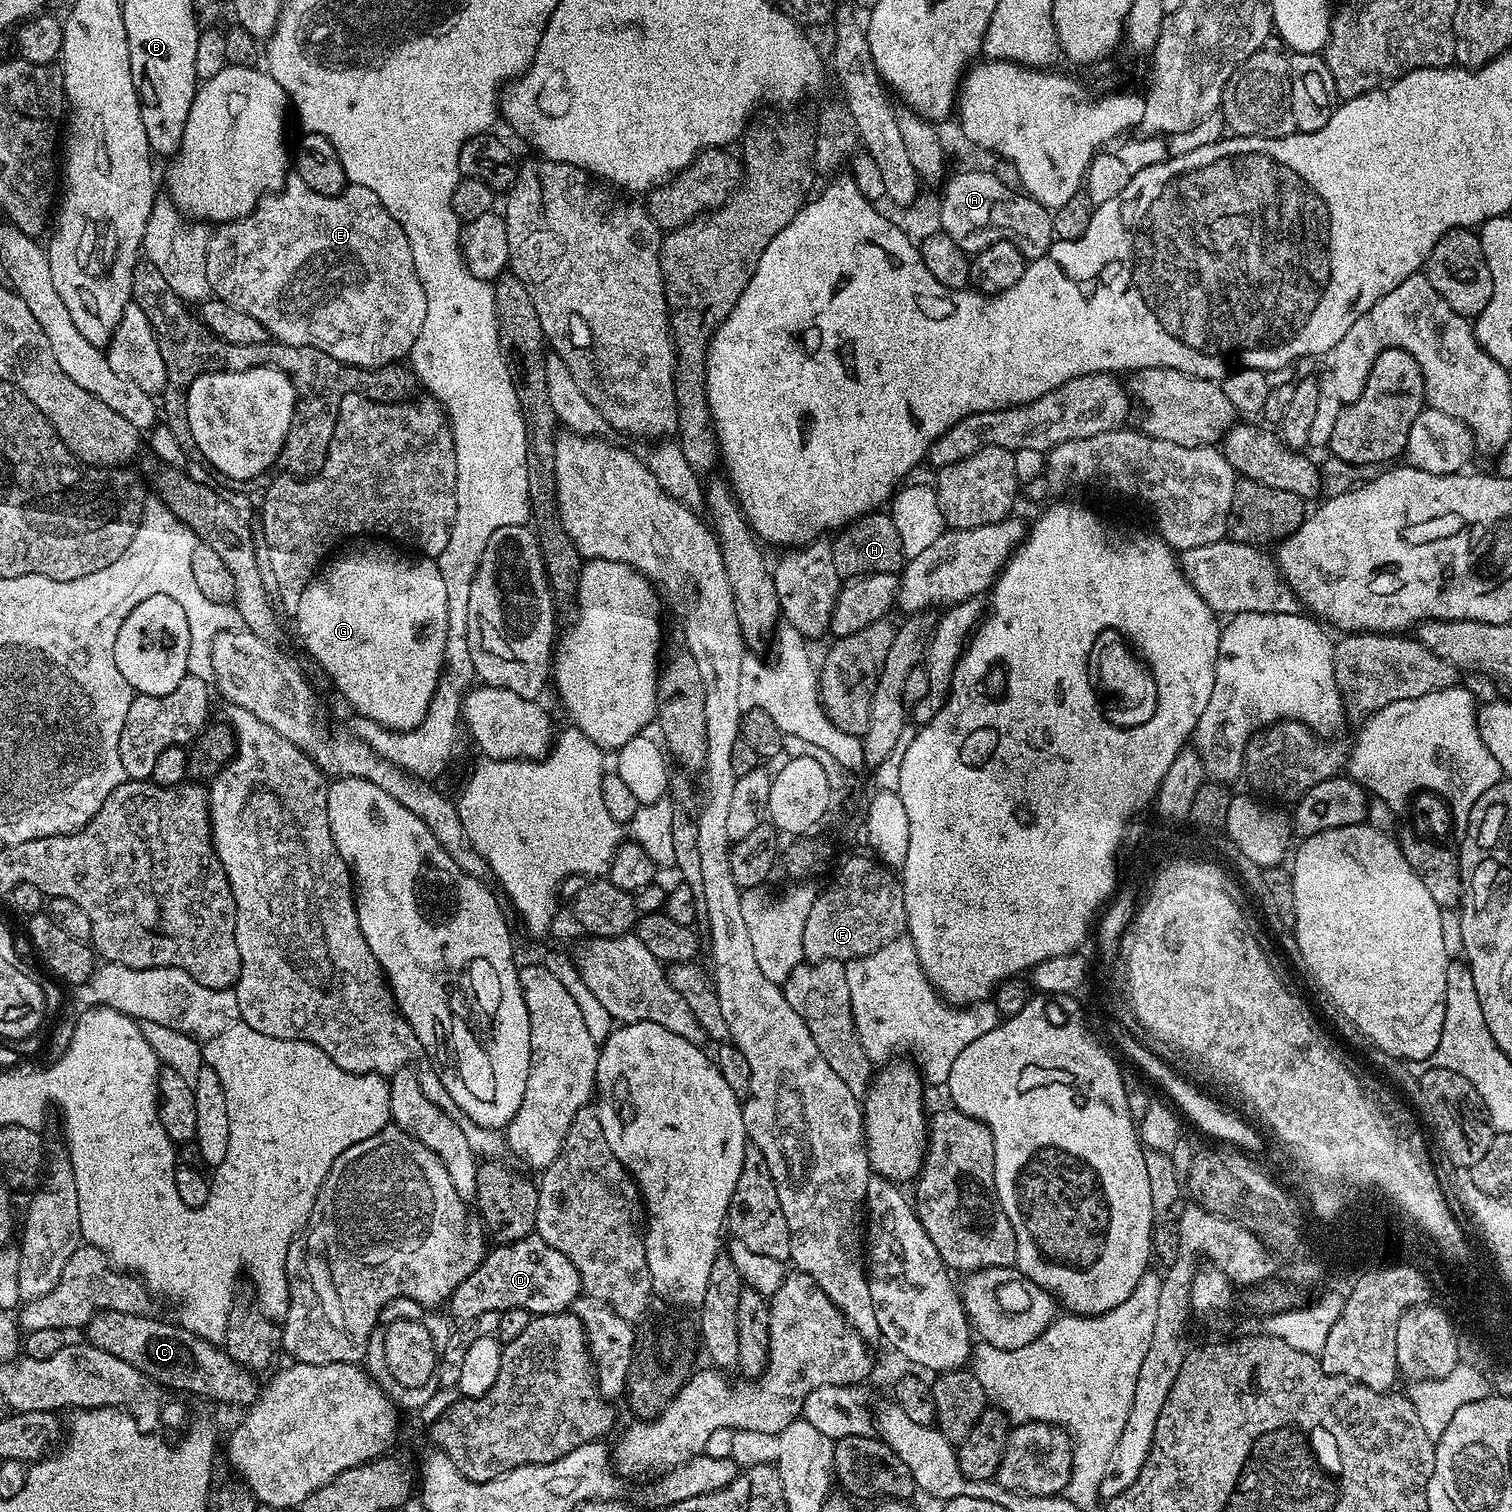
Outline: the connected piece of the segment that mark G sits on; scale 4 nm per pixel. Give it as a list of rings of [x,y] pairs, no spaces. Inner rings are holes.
[[[368,538],[353,544],[356,545],[341,556],[333,555],[306,586],[294,615],[296,632],[305,650],[332,679],[333,686],[344,695],[355,715],[365,716],[396,732],[408,732],[426,718],[444,668],[448,599],[442,570],[435,559],[409,554],[392,542]]]

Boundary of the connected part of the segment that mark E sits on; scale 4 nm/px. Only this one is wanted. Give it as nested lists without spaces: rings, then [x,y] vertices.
[[[294,174],[288,175],[283,188],[275,194],[265,196],[258,207],[243,220],[226,220],[211,229],[206,246],[206,278],[215,299],[230,302],[230,306],[246,310],[250,318],[258,318],[273,341],[290,346],[314,346],[314,350],[322,350],[330,354],[330,358],[338,358],[338,362],[359,368],[381,368],[403,361],[411,353],[418,334],[422,334],[422,322],[426,322],[426,290],[422,290],[422,282],[418,282],[418,270],[414,270],[414,254],[410,250],[410,242],[390,210],[378,202],[378,194],[357,184],[349,184],[338,196],[323,196],[310,190],[302,178]]]

